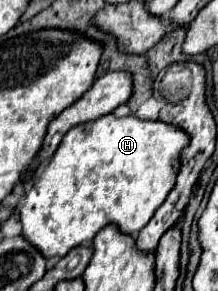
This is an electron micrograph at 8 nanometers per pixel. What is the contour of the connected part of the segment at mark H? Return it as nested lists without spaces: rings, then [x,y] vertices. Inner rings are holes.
[[[110,113],[96,121],[76,125],[64,135],[52,161],[34,181],[34,187],[20,205],[22,237],[46,259],[54,259],[64,257],[74,247],[90,245],[94,235],[106,225],[116,225],[120,233],[136,235],[148,225],[156,209],[168,197],[168,191],[172,191],[180,169],[180,153],[188,145],[188,139],[190,137],[178,127],[162,121],[142,121],[134,115],[114,117]],[[84,129],[90,129],[90,135],[84,135]]]

